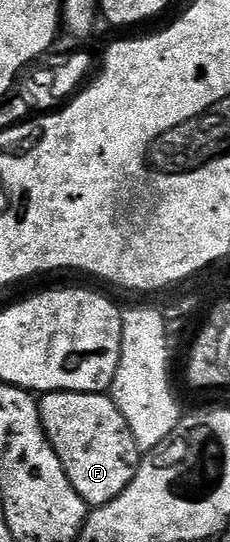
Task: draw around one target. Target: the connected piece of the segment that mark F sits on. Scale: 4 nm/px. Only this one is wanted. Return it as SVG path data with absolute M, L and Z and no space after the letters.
M43 393L38 401L38 410L50 445L56 451L72 487L76 487L80 499L84 499L87 506L108 504L126 490L128 483L132 483L138 470L140 450L113 396L106 393Z

